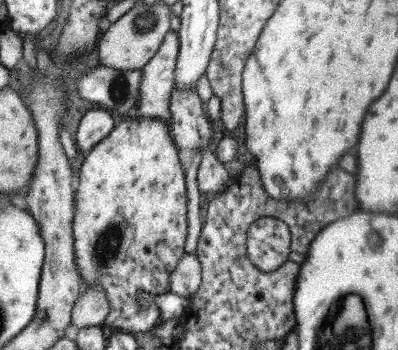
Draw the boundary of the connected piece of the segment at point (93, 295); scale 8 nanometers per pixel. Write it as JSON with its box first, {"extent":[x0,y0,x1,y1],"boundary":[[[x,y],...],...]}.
{"extent":[69,286,109,332],"boundary":[[[99,286],[83,288],[83,292],[71,309],[71,325],[69,332],[83,327],[100,327],[109,312],[109,301]]]}

